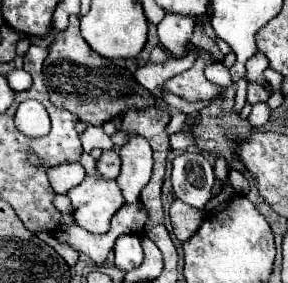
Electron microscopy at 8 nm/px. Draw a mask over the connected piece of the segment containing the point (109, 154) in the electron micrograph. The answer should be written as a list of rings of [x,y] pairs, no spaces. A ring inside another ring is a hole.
[[[103,150],[101,158],[97,160],[97,170],[101,176],[105,178],[117,178],[119,170],[121,170],[121,158],[117,156],[117,152],[111,150]]]

